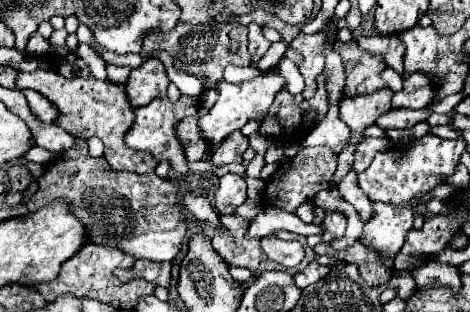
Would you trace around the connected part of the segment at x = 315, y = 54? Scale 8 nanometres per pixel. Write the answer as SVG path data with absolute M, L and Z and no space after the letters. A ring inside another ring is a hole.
M317 32L317 34L299 34L289 46L303 54L303 62L299 64L299 72L305 78L305 90L303 100L313 98L313 94L317 92L317 76L323 72L323 64L325 64L325 56L323 56L323 42L325 42L325 34Z

